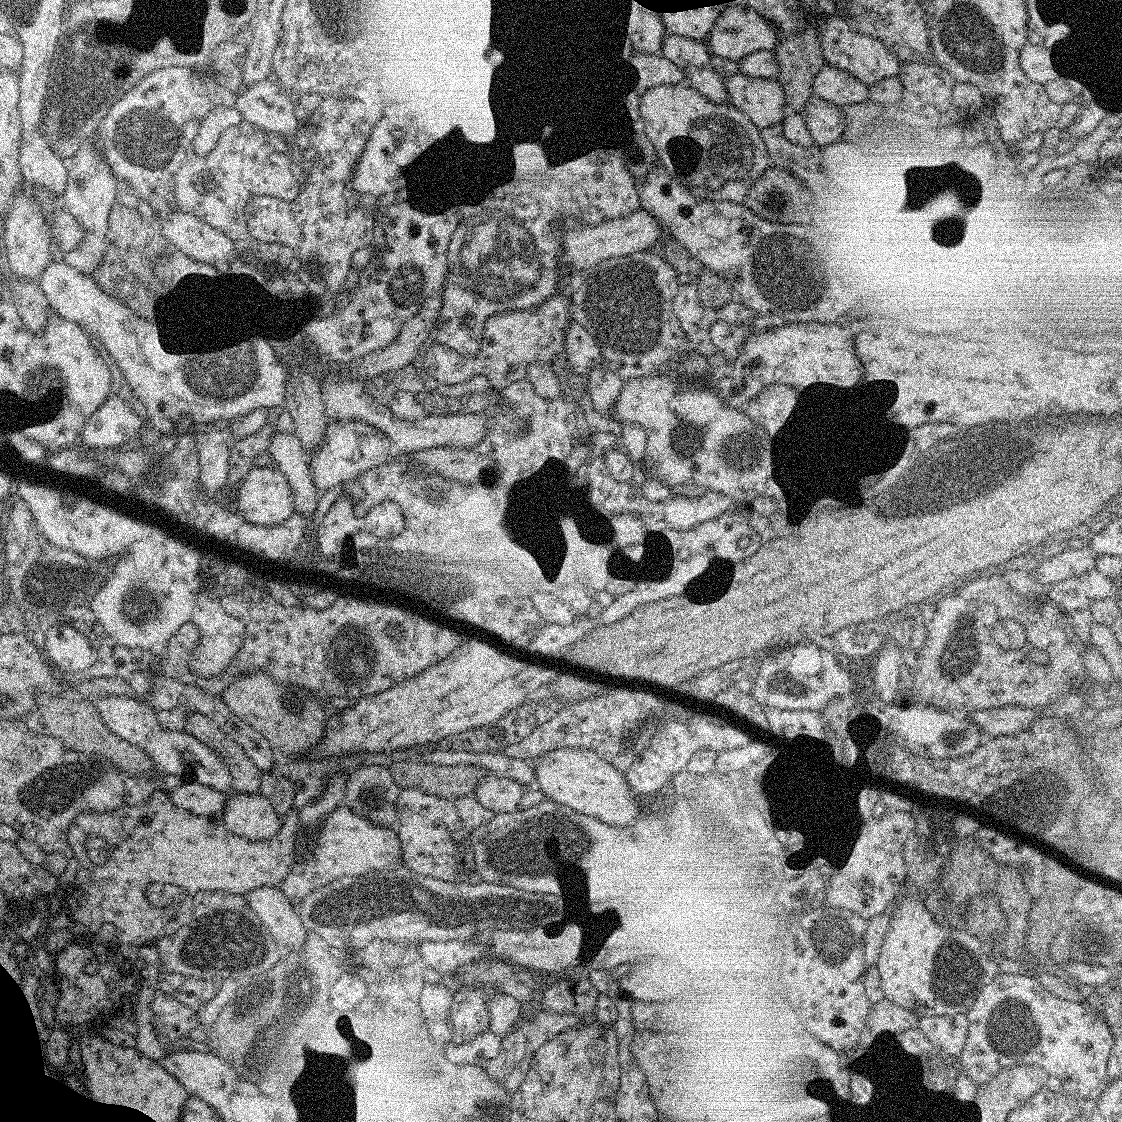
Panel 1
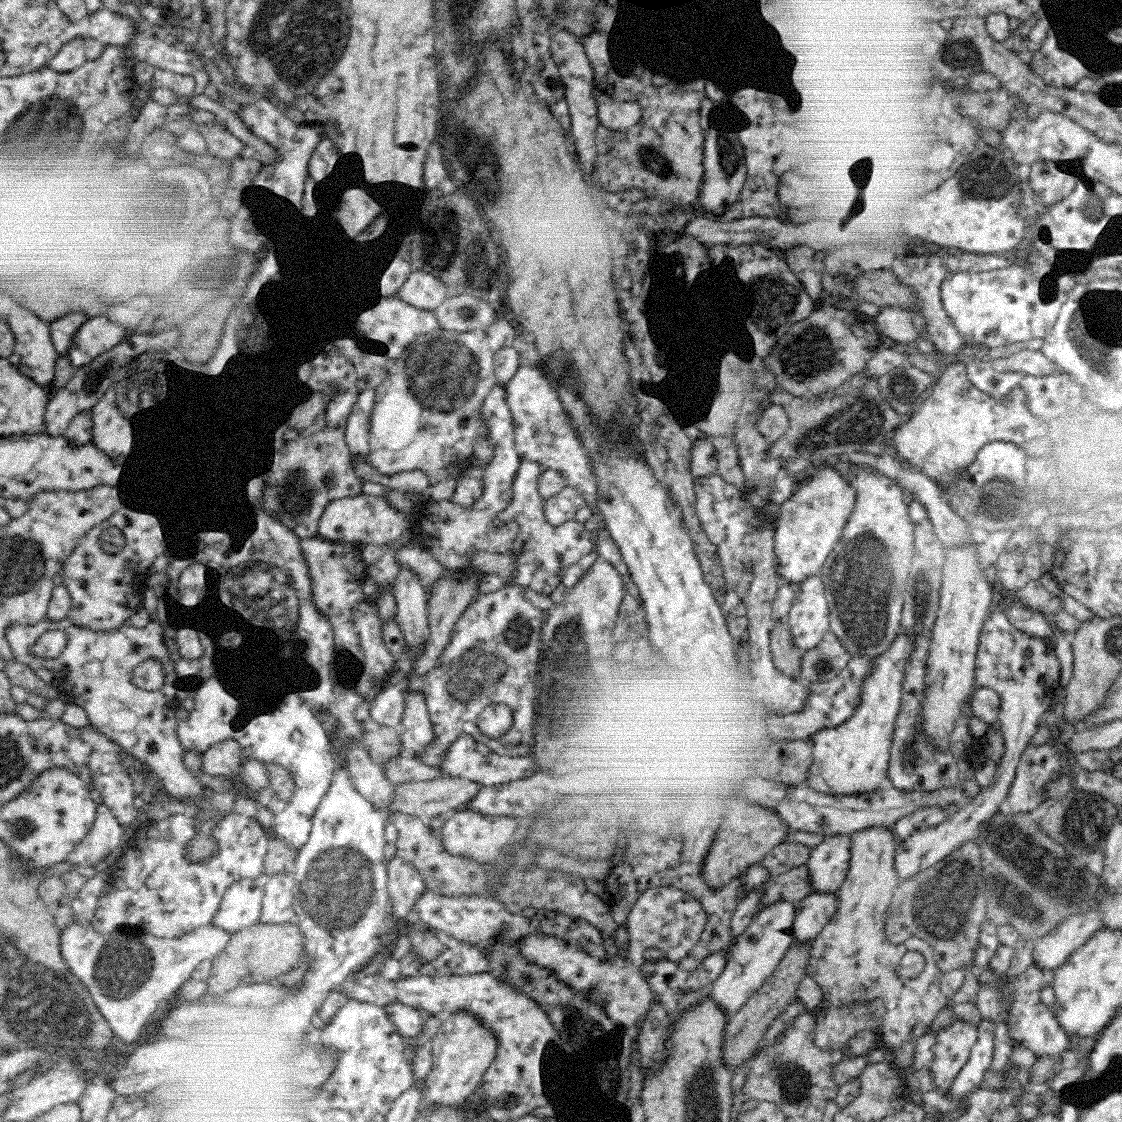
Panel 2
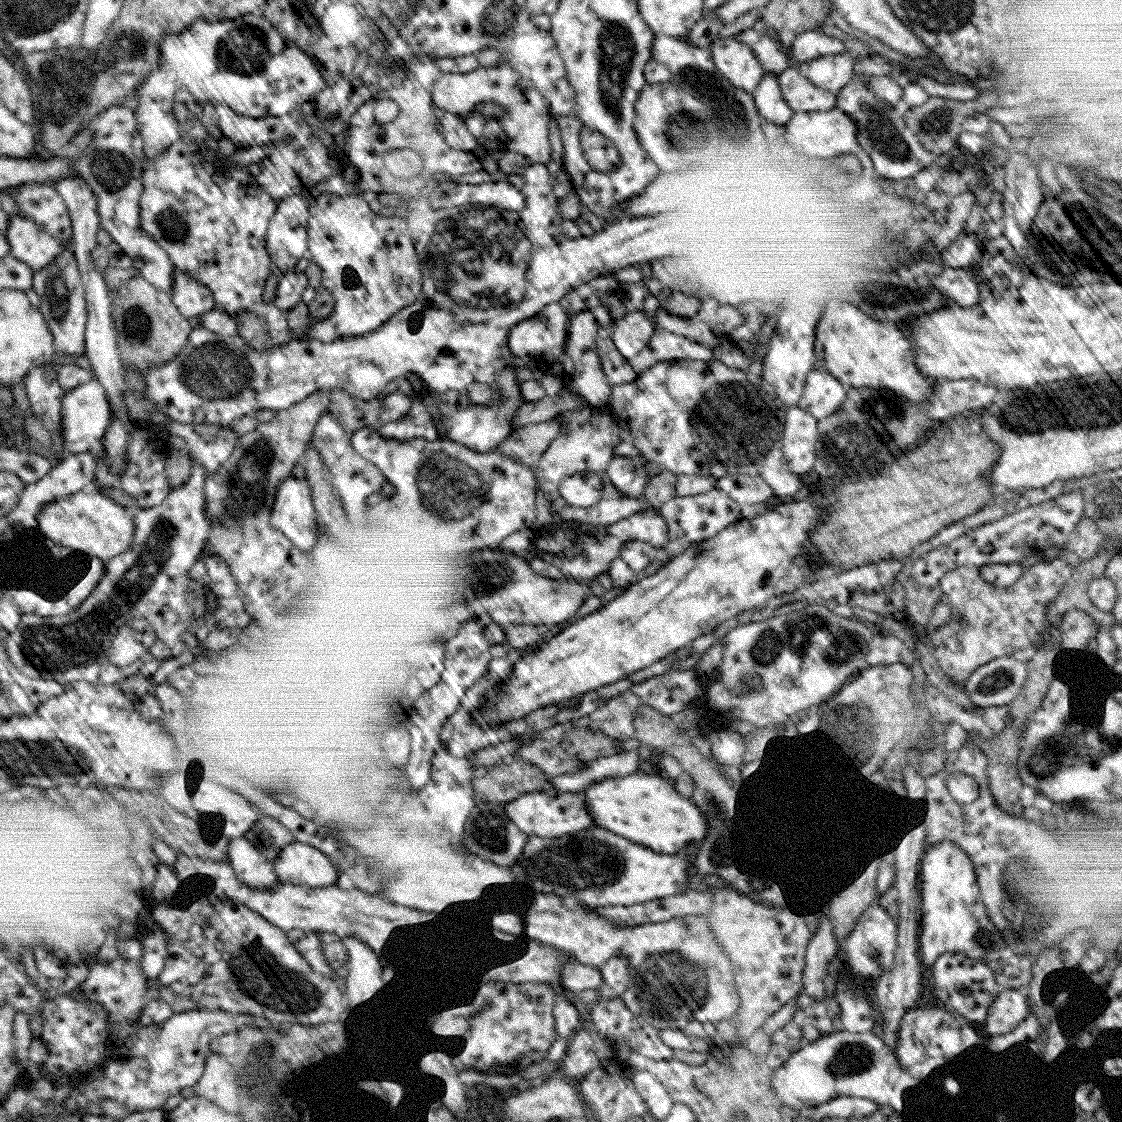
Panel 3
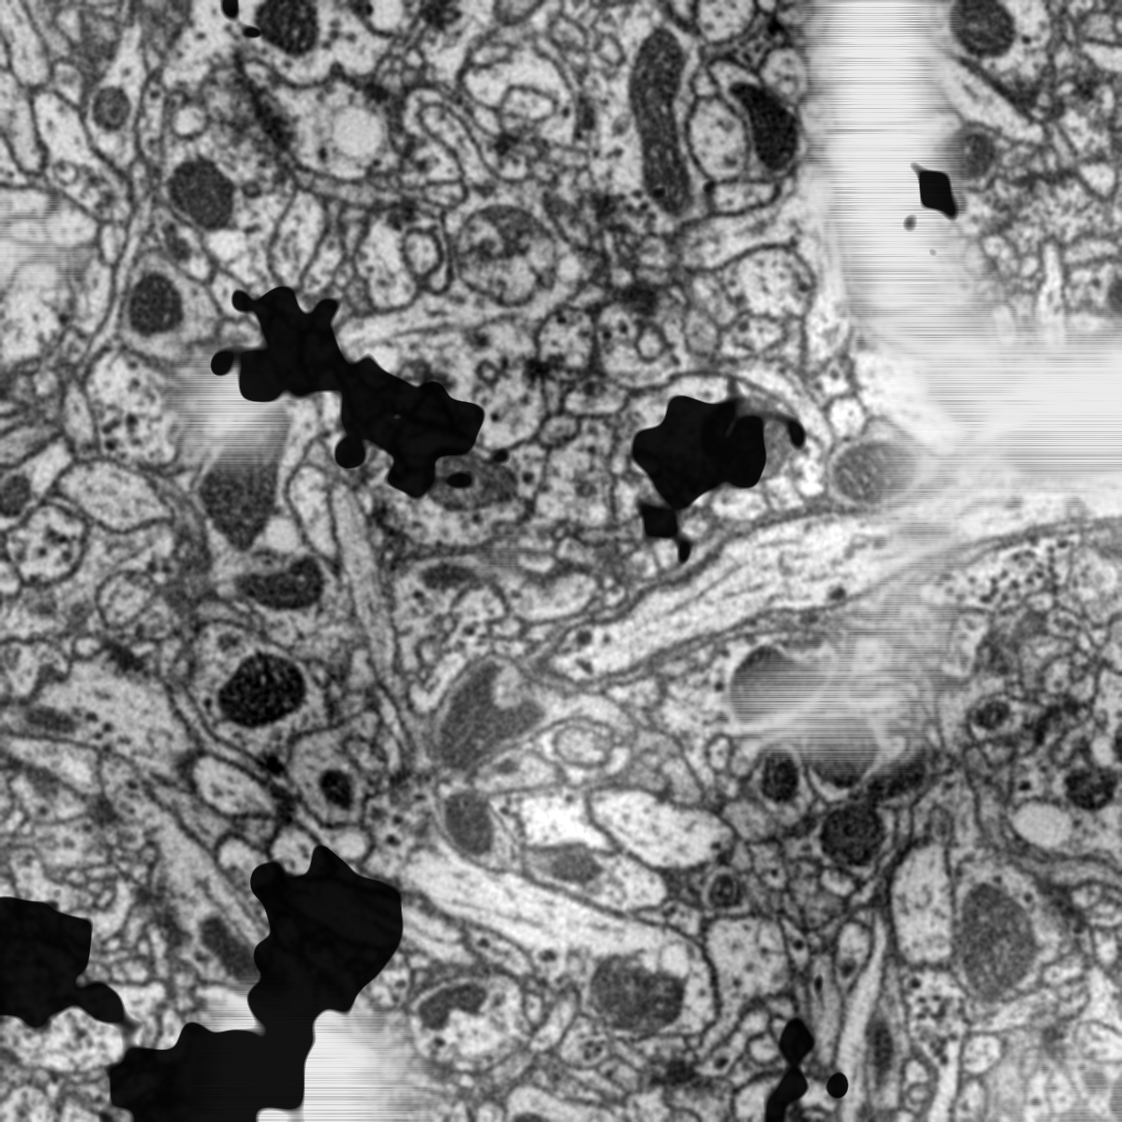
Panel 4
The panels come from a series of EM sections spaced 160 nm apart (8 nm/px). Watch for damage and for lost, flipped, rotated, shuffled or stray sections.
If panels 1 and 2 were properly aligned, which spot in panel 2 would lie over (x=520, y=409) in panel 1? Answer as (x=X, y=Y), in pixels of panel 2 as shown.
(x=392, y=592)

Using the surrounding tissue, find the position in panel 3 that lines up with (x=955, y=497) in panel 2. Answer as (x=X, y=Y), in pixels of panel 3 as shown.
(x=666, y=946)

